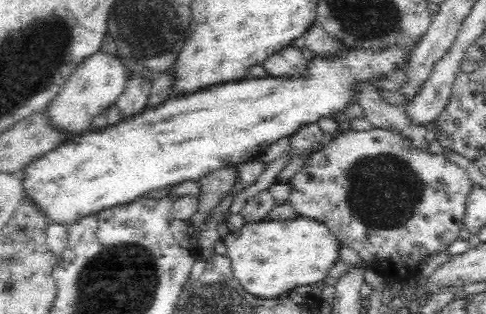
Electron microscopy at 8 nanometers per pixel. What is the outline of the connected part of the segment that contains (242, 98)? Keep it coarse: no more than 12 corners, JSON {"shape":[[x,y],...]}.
{"shape":[[408,64],[301,75],[177,94],[21,173],[52,223],[259,158]]}

